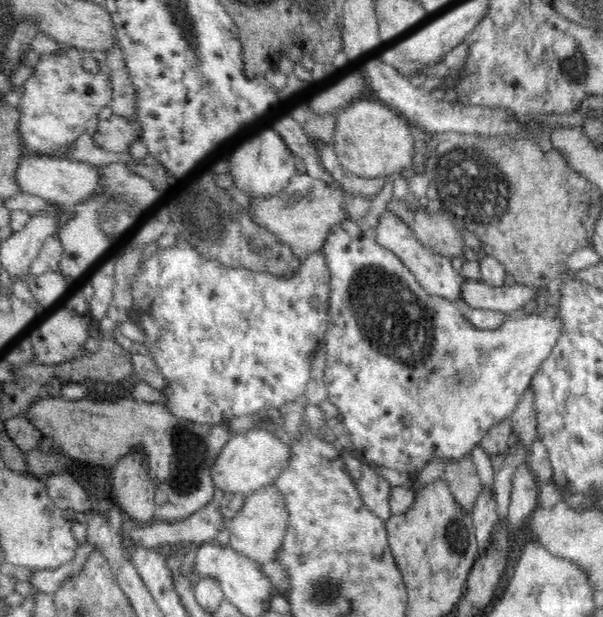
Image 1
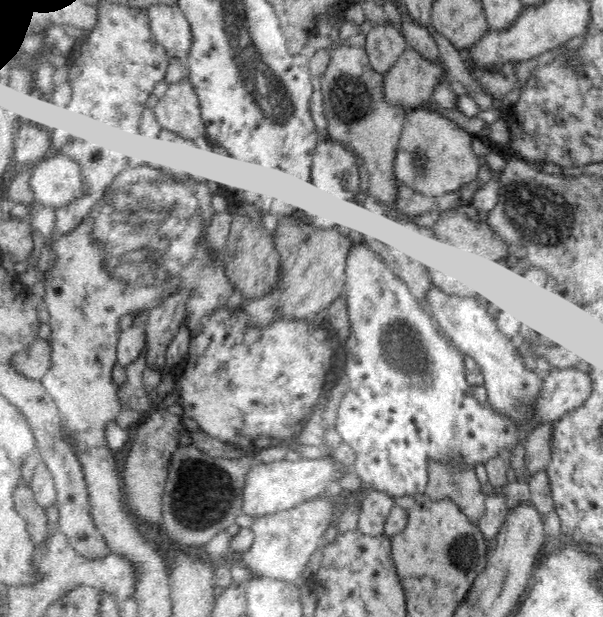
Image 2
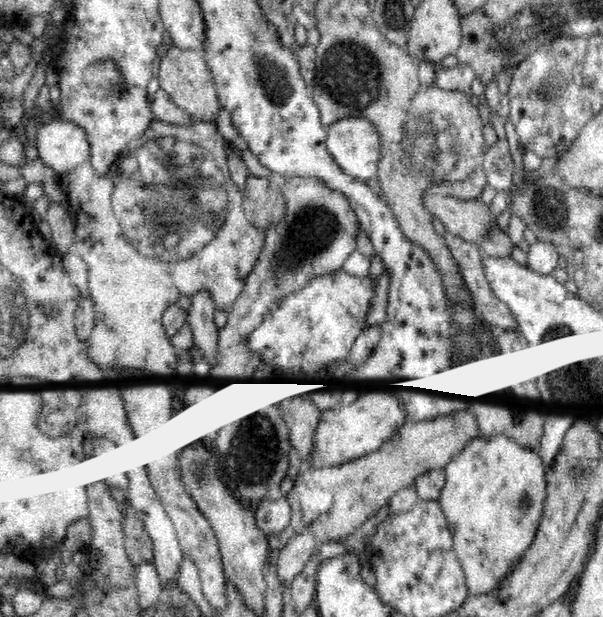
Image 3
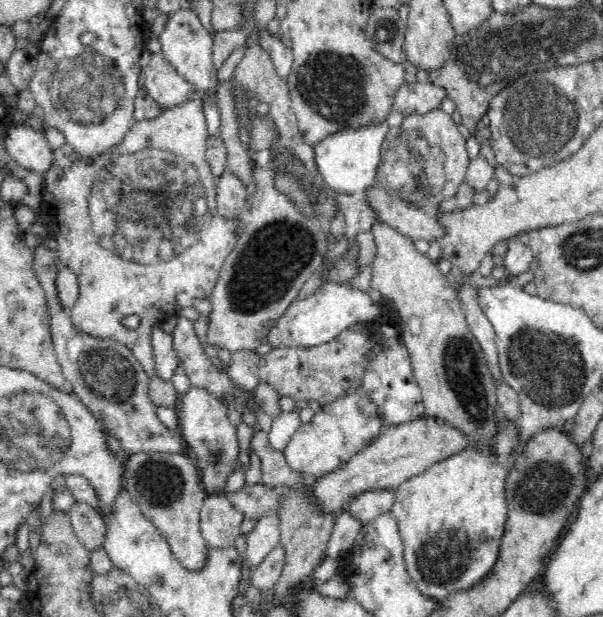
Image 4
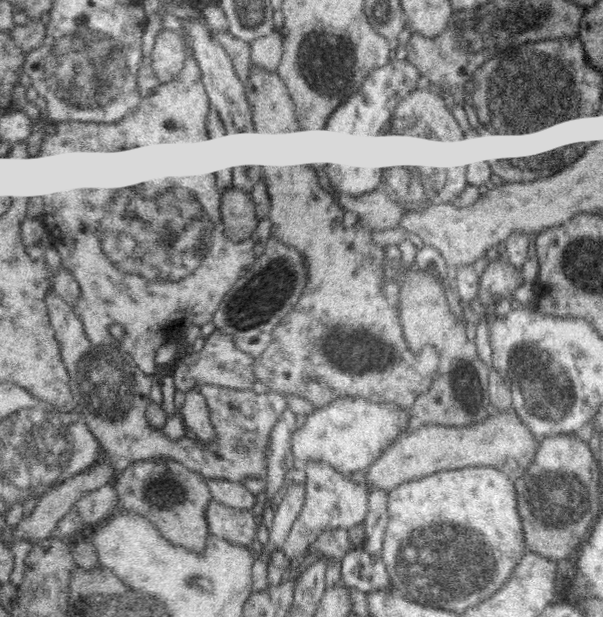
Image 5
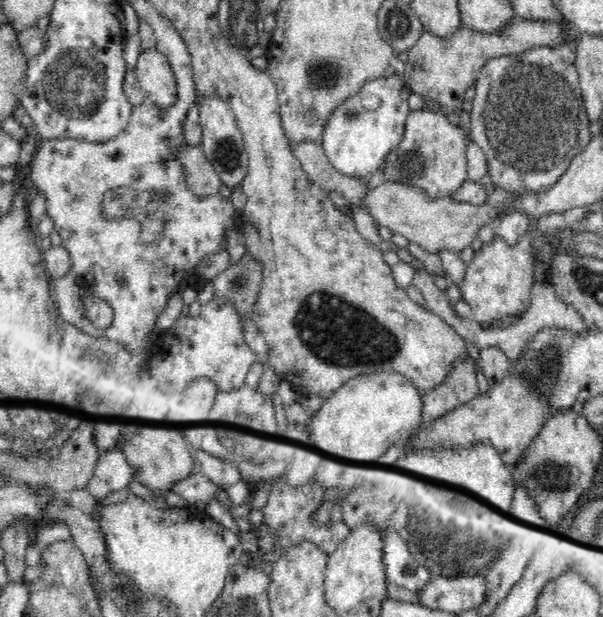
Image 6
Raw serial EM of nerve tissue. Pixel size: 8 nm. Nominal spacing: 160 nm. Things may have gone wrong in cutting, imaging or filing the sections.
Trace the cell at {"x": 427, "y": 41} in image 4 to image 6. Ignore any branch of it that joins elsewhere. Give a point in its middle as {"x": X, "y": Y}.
{"x": 436, "y": 4}

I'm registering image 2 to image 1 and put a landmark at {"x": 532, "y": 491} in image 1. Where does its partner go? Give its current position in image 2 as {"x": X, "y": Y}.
{"x": 536, "y": 538}

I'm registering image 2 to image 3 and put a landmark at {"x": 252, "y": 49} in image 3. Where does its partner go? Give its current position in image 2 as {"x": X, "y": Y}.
{"x": 251, "y": 73}

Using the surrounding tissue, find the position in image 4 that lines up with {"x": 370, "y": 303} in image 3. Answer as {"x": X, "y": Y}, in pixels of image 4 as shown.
{"x": 348, "y": 317}

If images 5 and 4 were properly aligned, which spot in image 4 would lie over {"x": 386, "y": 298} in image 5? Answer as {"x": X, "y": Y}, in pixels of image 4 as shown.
{"x": 383, "y": 287}

